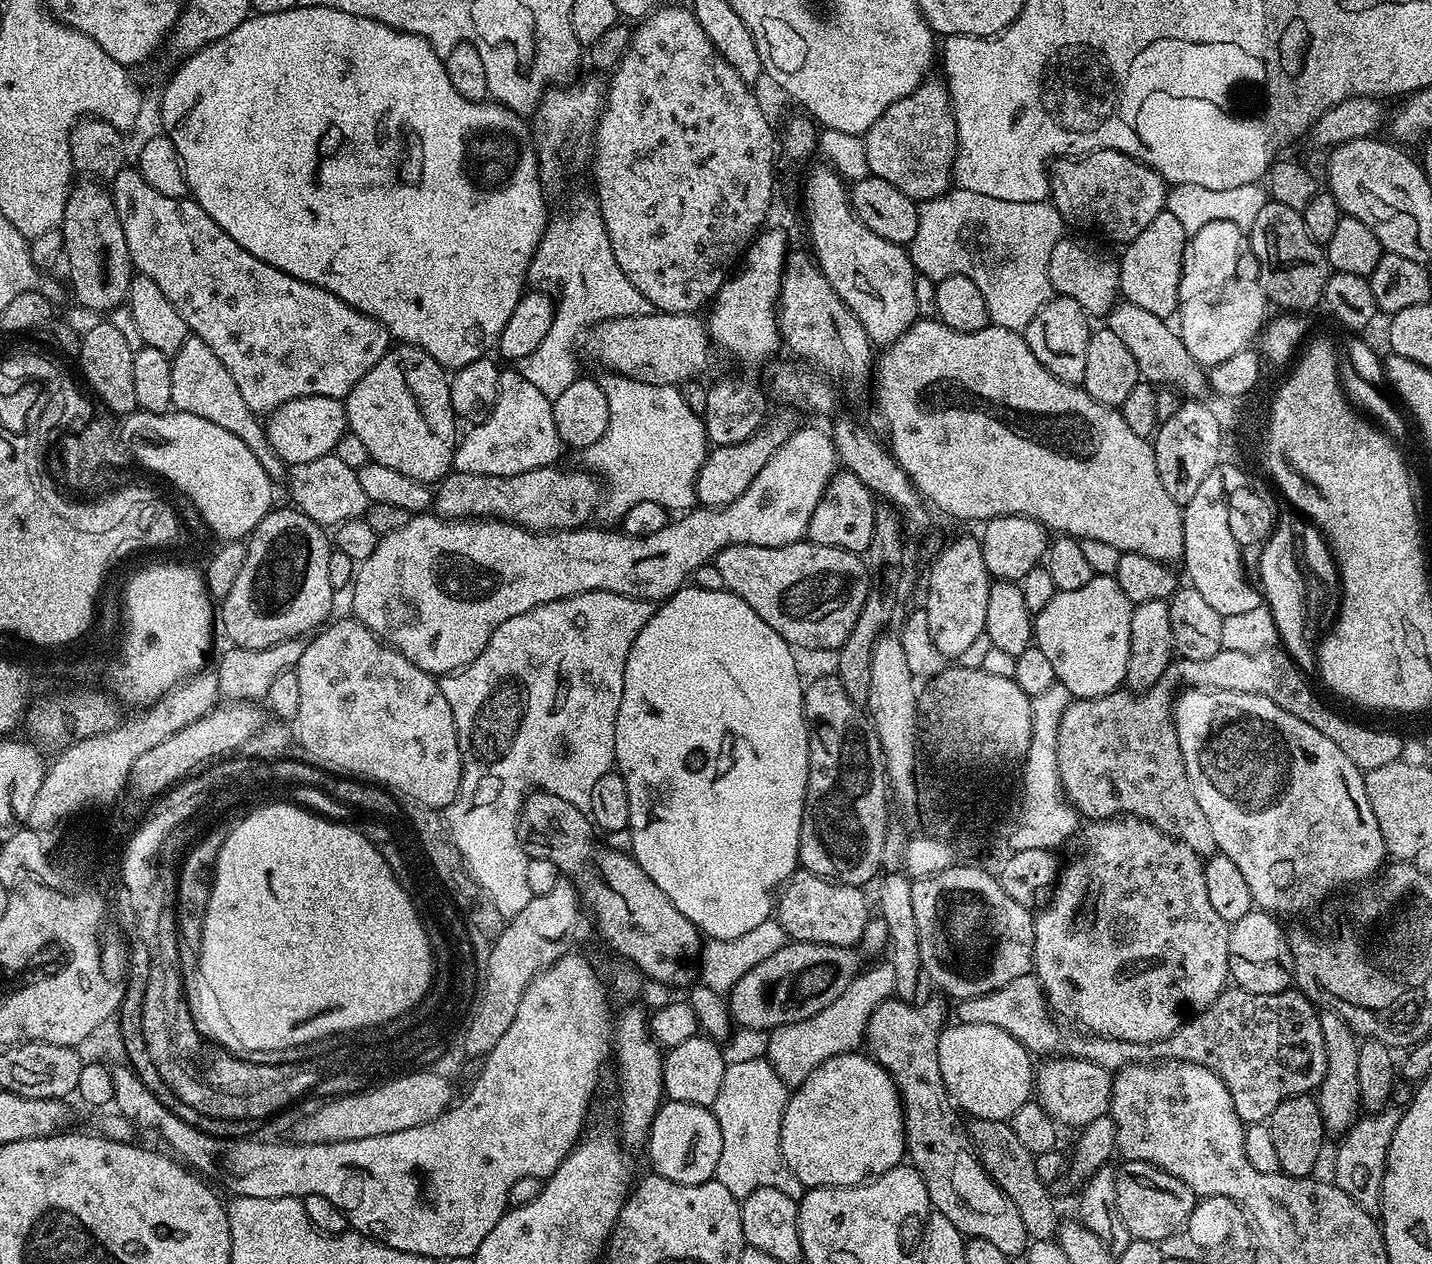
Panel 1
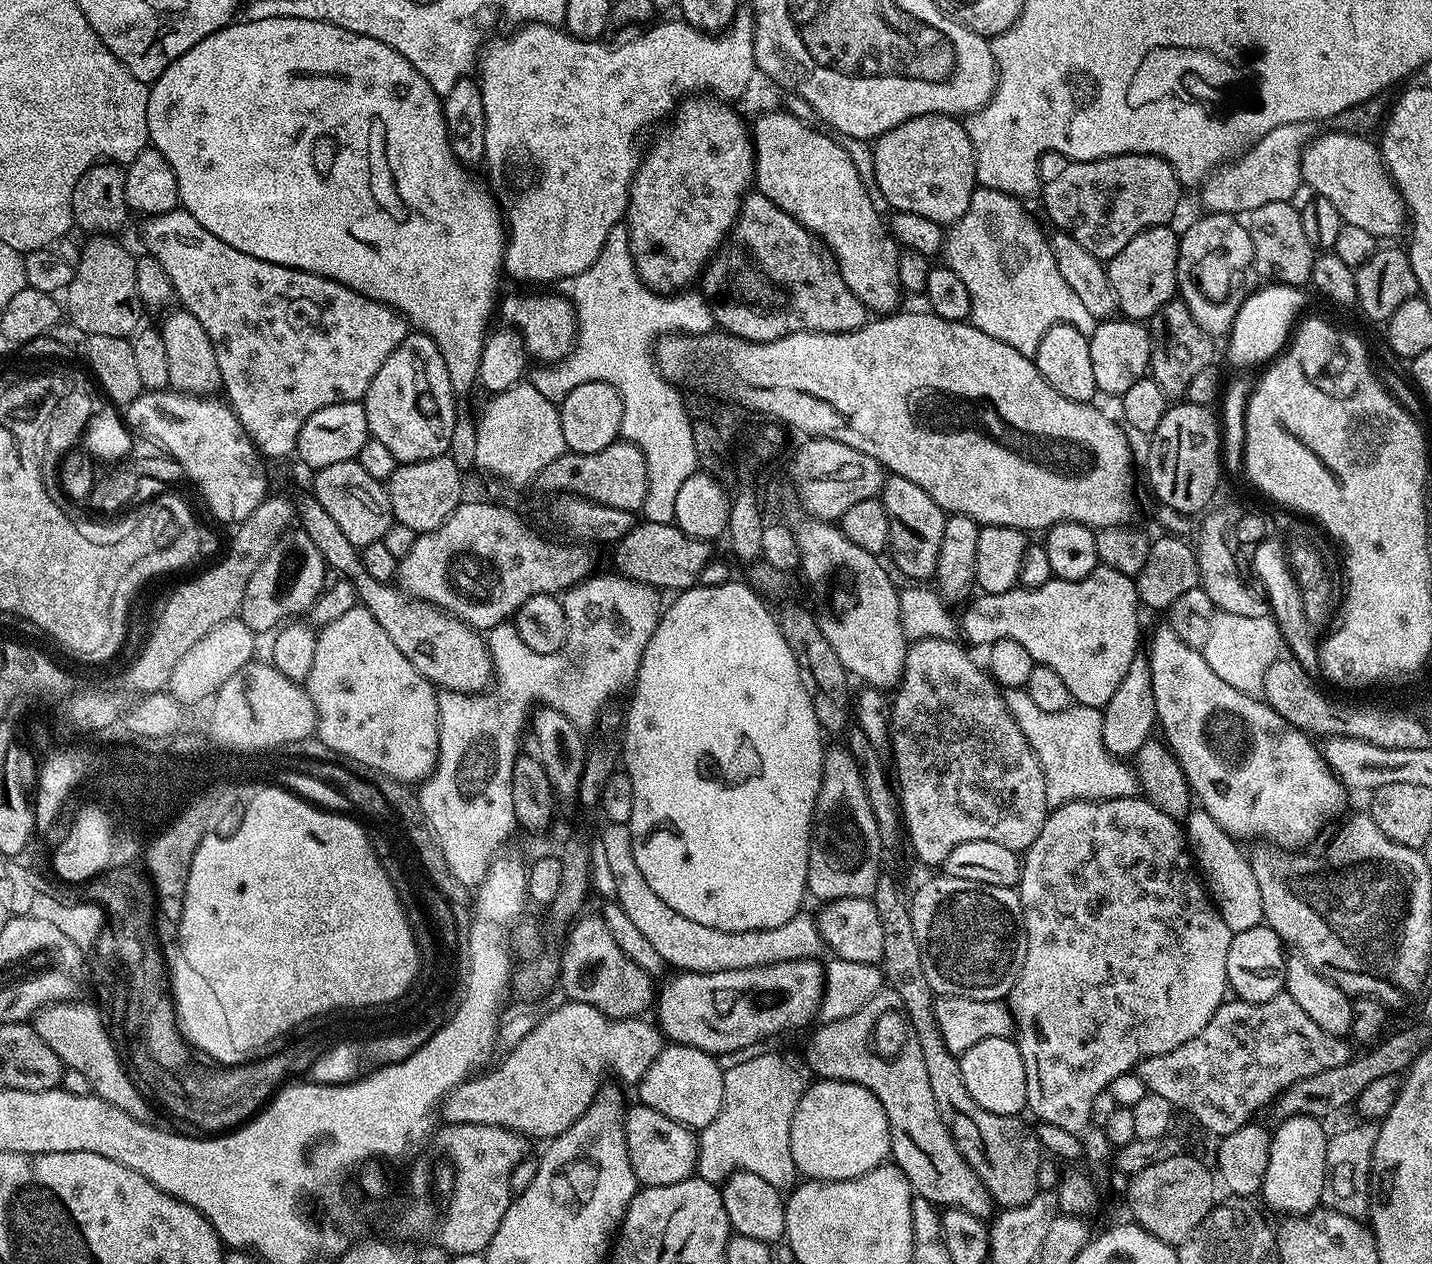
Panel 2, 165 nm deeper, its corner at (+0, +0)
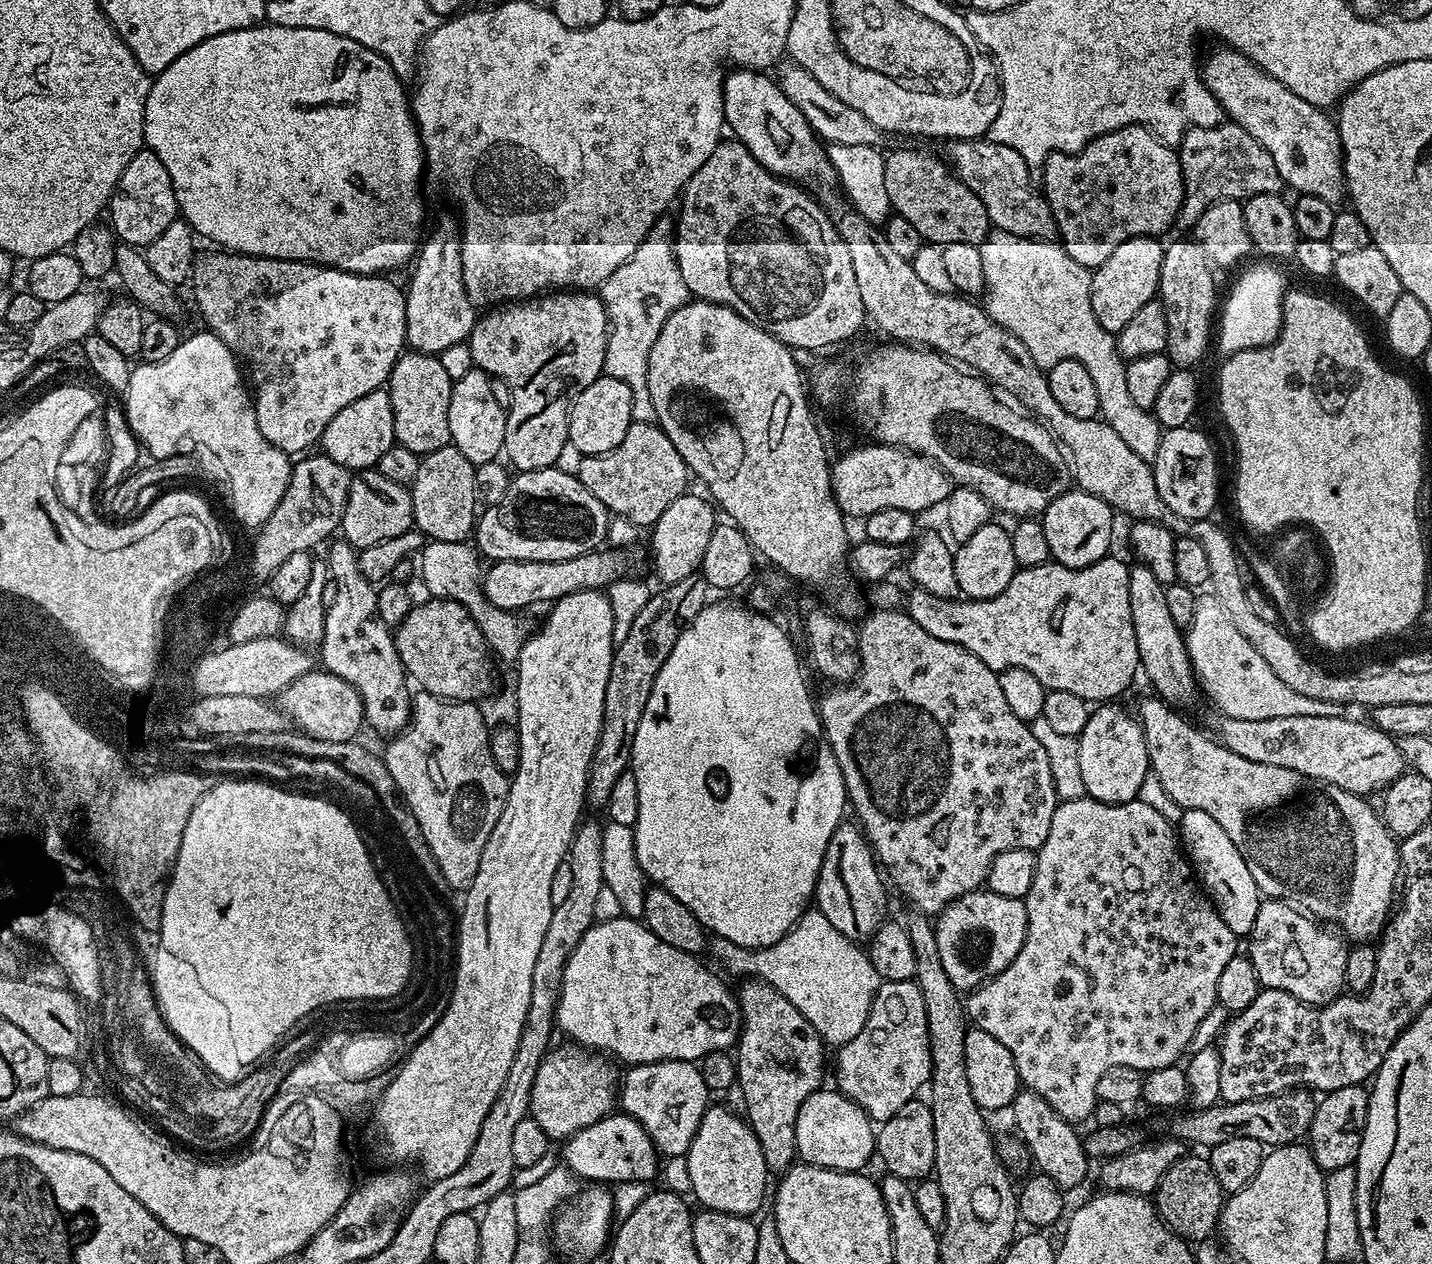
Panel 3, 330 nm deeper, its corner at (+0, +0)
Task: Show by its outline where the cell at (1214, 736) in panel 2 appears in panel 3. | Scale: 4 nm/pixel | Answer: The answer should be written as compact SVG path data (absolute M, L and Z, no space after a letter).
M1137 563L1129 571L1128 581L1130 582L1130 618L1134 618L1134 638L1138 638L1138 654L1140 655L1140 666L1143 675L1148 675L1150 683L1156 687L1155 695L1164 703L1173 706L1188 704L1198 696L1198 681L1192 671L1192 663L1188 657L1188 646L1185 633L1174 622L1174 617L1170 614L1170 609L1166 603L1165 585L1158 582L1154 570L1150 570L1146 565Z

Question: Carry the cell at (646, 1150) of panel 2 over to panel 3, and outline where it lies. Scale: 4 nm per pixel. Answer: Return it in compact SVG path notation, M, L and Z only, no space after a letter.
M627 1114L616 1115L606 1115L594 1122L594 1126L586 1126L586 1130L578 1130L578 1134L563 1141L563 1167L569 1168L572 1175L581 1181L599 1182L604 1186L611 1185L611 1180L616 1186L644 1184L652 1179L655 1181L662 1167L662 1160L650 1134L634 1117Z

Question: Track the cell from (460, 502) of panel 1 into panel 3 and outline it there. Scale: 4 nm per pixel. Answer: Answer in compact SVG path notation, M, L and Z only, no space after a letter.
M647 420L633 422L630 430L626 430L626 438L622 438L614 450L584 456L575 476L598 502L608 507L613 517L629 520L641 530L656 524L666 506L689 491L690 481L686 462L682 454L674 450L674 442L666 438L659 424Z

